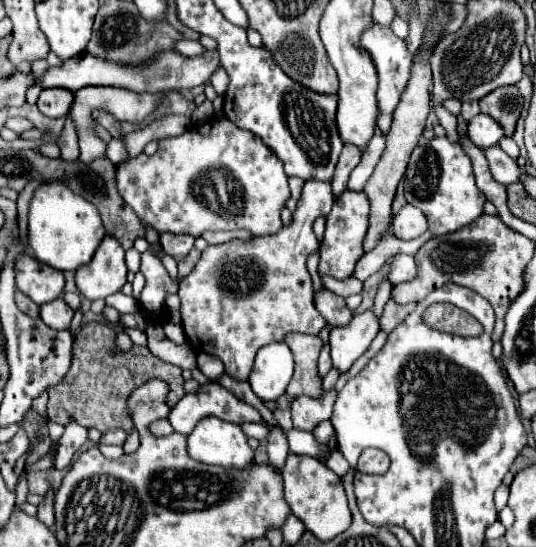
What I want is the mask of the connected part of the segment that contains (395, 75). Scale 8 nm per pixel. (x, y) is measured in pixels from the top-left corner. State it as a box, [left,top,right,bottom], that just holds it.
[361,22,413,134]

